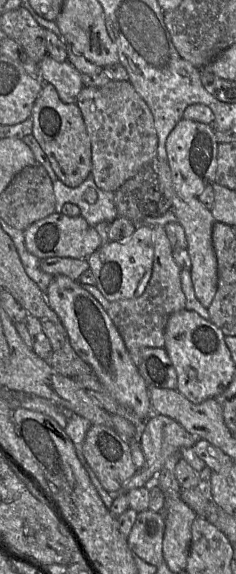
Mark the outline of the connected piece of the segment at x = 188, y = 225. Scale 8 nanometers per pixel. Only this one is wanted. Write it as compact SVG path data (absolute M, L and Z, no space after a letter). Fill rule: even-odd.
M155 158L154 166L163 195L171 204L171 211L176 215L177 222L183 227L187 239L188 254L191 259L191 279L197 299L208 308L216 294L218 286L218 264L212 241L212 228L216 222L211 210L208 210L197 197L183 197L179 195L173 185L170 167L167 160Z

